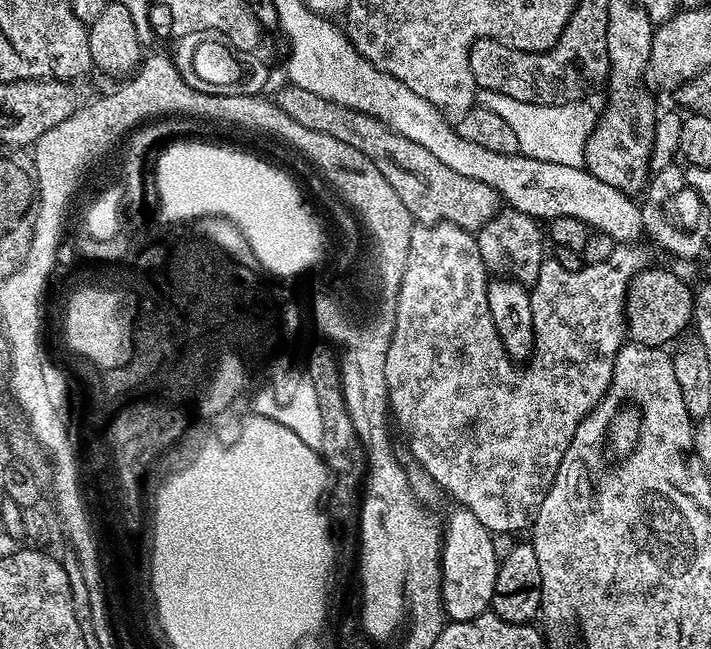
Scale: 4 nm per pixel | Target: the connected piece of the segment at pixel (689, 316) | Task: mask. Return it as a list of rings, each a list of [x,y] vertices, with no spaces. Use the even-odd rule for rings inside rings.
[[[644,267],[628,287],[628,299],[624,302],[626,332],[632,338],[656,338],[652,336],[676,336],[684,327],[689,327],[694,316],[694,292],[689,281],[680,280],[671,270],[665,268]]]

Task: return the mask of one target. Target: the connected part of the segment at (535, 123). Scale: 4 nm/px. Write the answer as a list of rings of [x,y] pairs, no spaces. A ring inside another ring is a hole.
[[[481,88],[477,91],[477,103],[485,111],[502,118],[515,136],[521,155],[538,158],[539,161],[558,165],[581,167],[585,160],[586,142],[595,128],[598,114],[584,101],[568,101],[564,104],[538,104],[522,102],[499,94],[498,91]]]

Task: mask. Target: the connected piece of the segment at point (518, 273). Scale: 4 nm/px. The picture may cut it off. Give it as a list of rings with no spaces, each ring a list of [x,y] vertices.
[[[511,206],[497,212],[494,218],[490,218],[490,222],[486,222],[475,233],[485,269],[497,277],[517,280],[525,286],[535,284],[538,270],[546,259],[546,232],[540,228],[543,228],[541,221],[526,213],[517,212]]]

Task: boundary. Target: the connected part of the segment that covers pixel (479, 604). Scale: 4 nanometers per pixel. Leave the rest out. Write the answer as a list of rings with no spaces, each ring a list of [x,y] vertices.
[[[457,507],[456,513],[443,525],[443,549],[440,557],[440,599],[444,605],[444,611],[449,621],[469,620],[478,618],[483,612],[489,611],[494,598],[494,582],[498,578],[501,557],[496,556],[496,544],[493,533],[489,532],[474,514],[470,514],[468,508]]]

